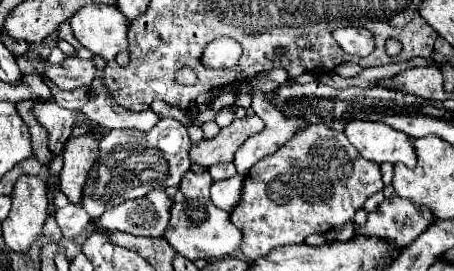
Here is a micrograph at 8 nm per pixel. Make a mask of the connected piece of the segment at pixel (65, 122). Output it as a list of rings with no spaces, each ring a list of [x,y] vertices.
[[[36,102],[34,104],[34,114],[40,120],[40,124],[44,124],[48,128],[50,150],[54,154],[58,154],[64,148],[64,144],[70,138],[70,134],[72,134],[74,110],[60,108],[54,102]]]

